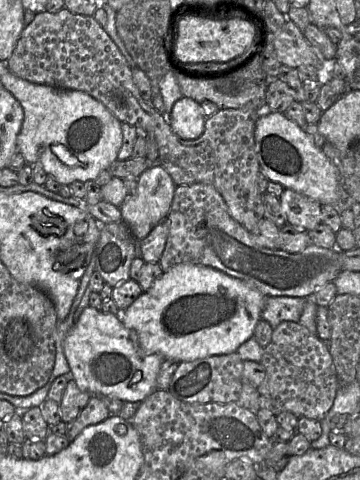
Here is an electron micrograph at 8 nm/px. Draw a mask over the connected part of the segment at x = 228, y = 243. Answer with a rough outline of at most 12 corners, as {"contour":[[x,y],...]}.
{"contour":[[205,183],[176,186],[158,262],[308,298],[342,252],[260,246]]}

